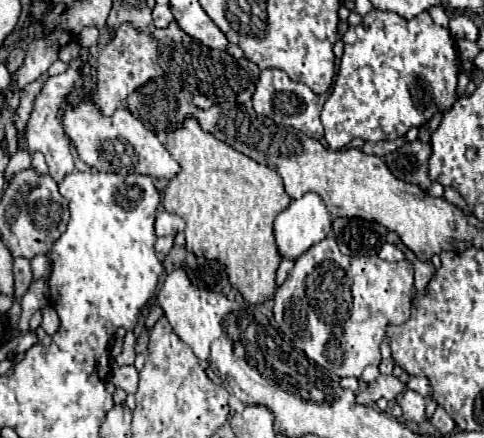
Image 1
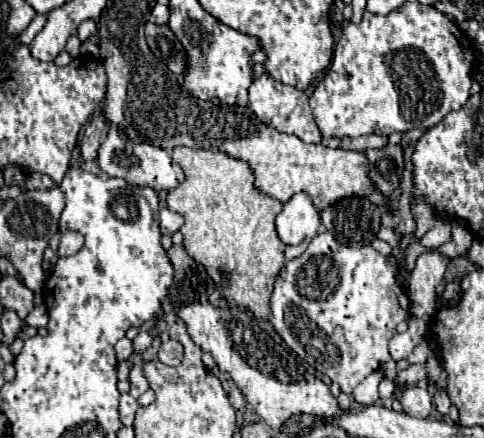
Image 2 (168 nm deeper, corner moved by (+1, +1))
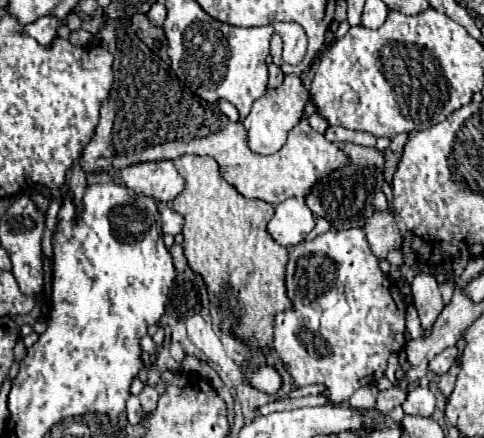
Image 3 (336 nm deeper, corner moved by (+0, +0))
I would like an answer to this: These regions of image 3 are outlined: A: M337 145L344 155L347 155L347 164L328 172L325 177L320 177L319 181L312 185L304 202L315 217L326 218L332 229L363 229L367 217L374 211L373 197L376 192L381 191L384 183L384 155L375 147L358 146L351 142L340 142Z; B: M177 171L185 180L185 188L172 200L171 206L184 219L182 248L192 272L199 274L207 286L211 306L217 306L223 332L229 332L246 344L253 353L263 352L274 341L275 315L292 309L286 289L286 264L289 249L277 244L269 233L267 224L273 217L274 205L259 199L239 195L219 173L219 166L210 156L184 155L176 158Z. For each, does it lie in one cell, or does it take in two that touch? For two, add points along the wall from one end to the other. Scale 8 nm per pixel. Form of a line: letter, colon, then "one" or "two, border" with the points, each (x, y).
A: one
B: one

